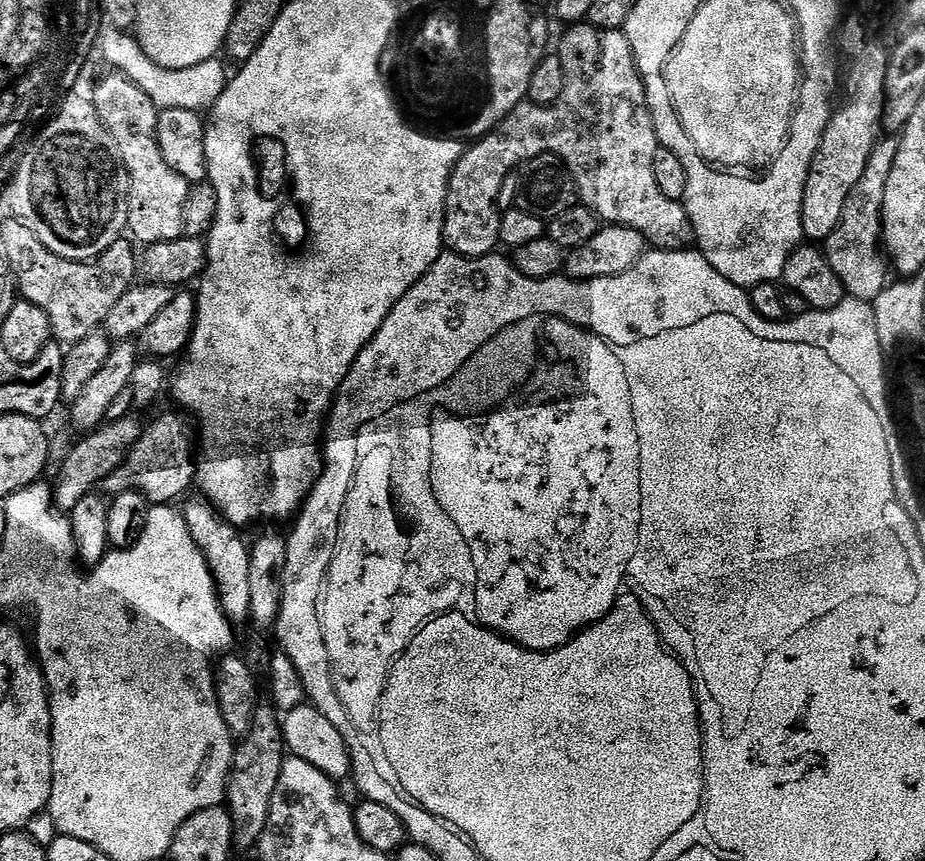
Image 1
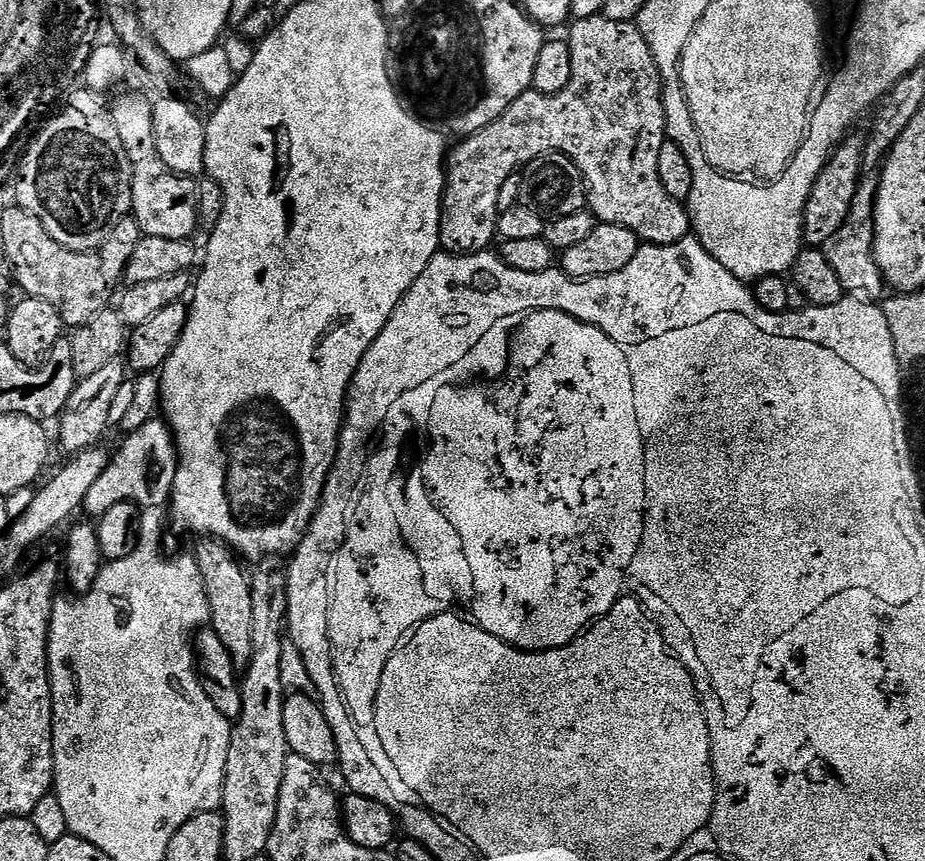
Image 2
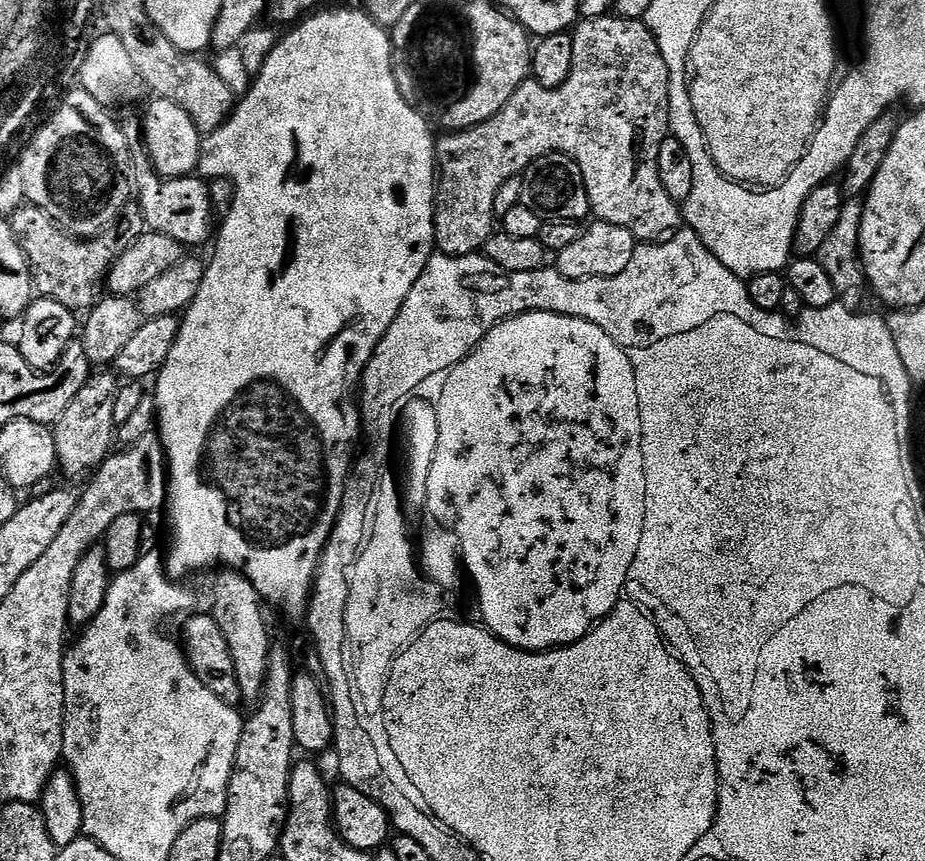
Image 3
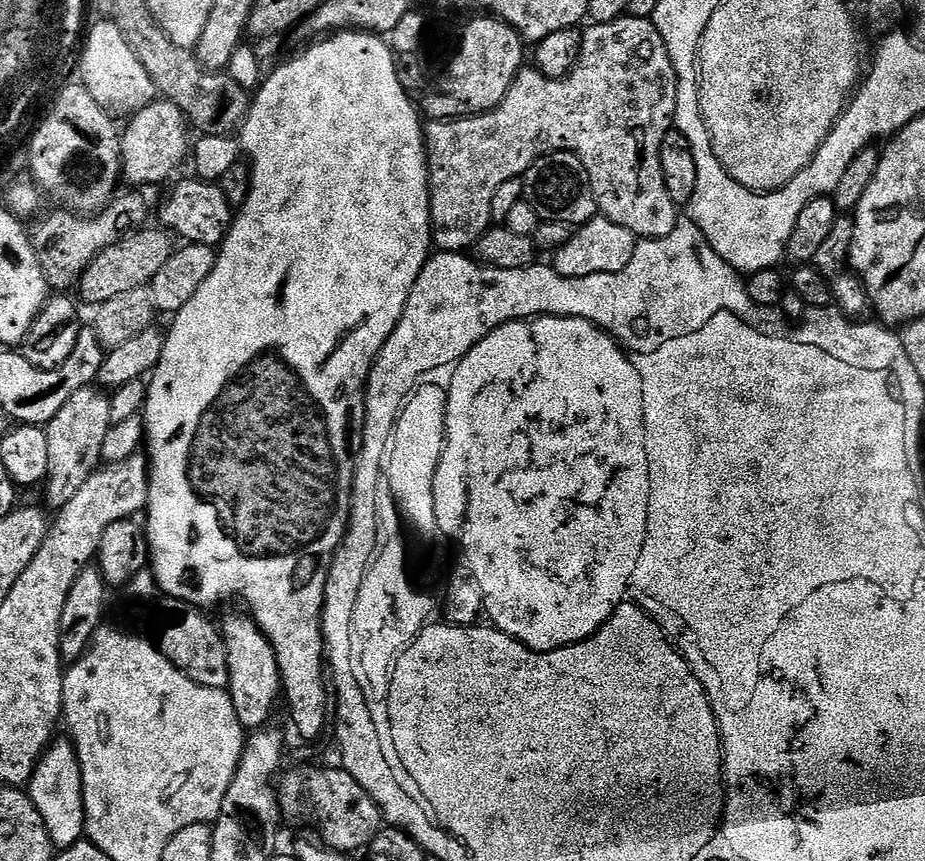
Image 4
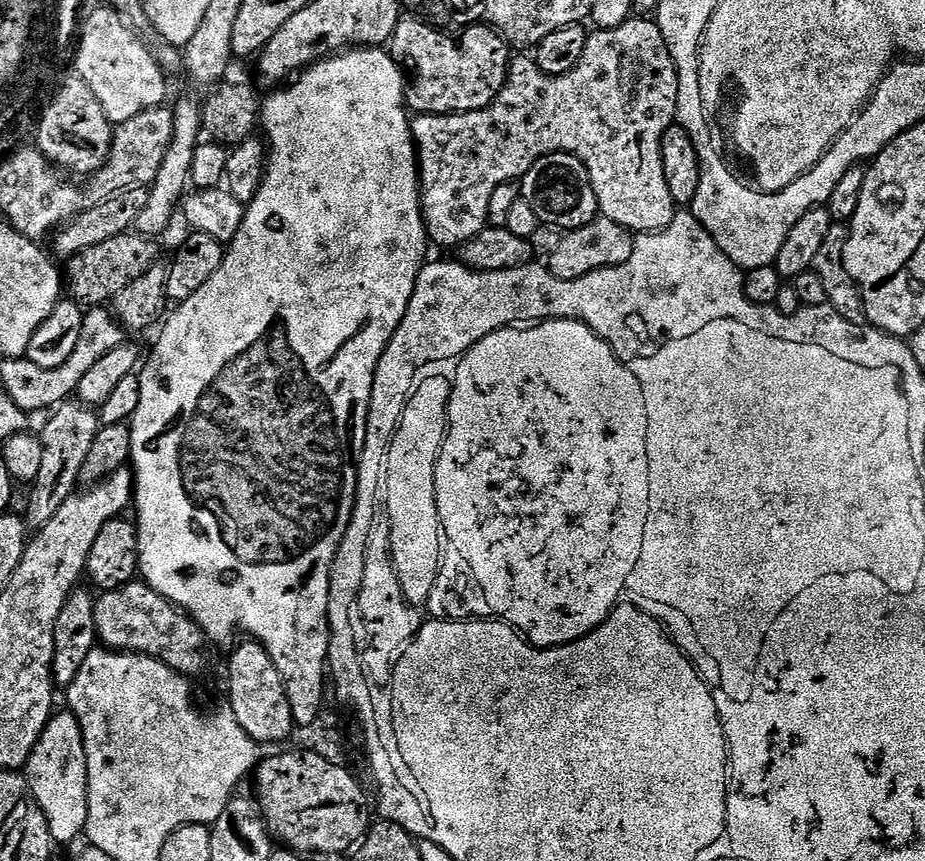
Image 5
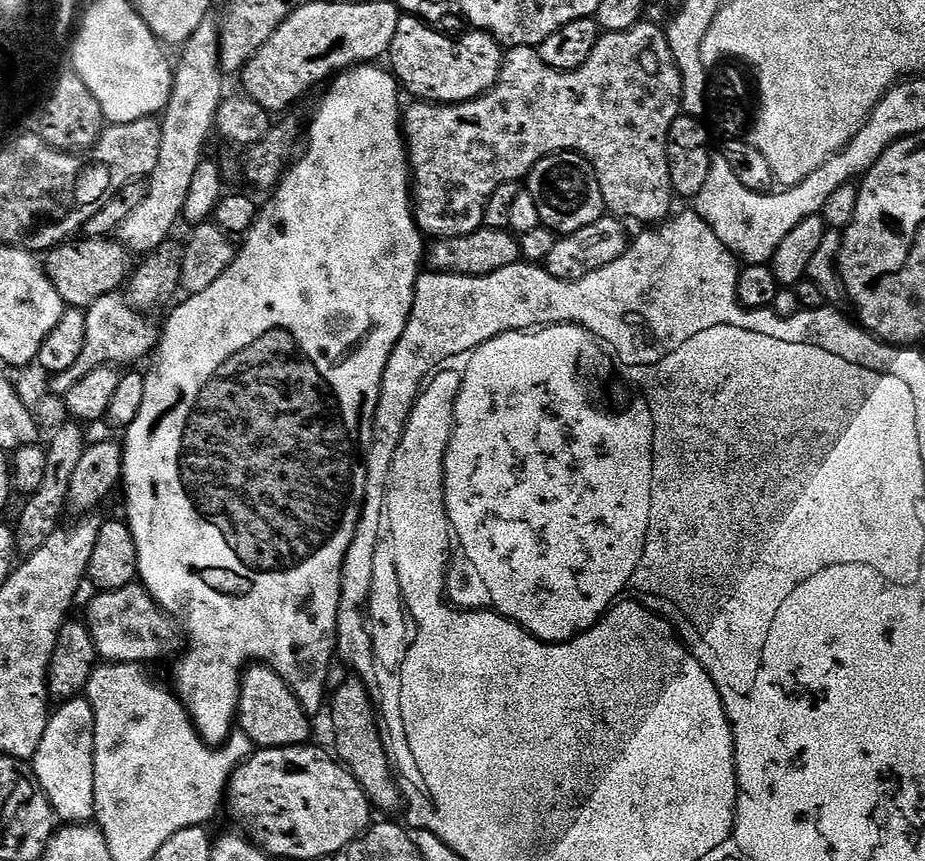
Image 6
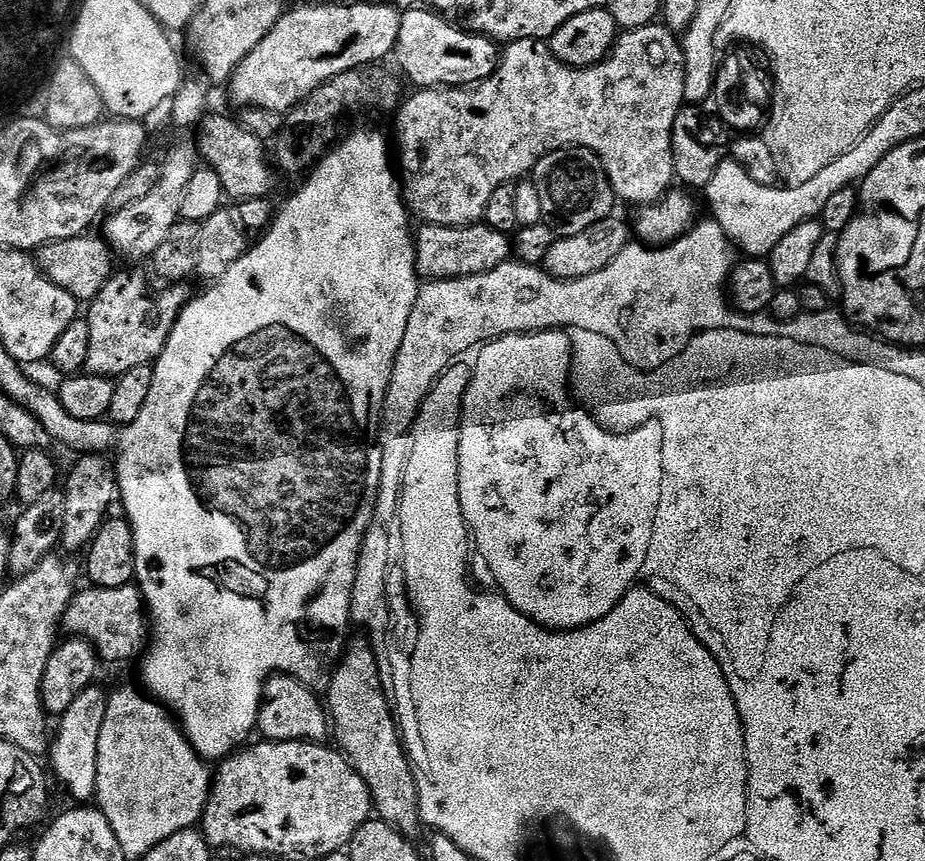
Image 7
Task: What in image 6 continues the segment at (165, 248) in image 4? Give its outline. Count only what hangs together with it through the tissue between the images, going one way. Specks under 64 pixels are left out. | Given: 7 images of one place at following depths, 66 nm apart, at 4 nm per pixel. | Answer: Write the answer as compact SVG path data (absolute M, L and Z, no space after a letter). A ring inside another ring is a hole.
M87 237L79 240L53 248L45 255L44 269L67 307L86 310L98 298L119 291L127 283L134 268L134 258L130 250L114 238Z

